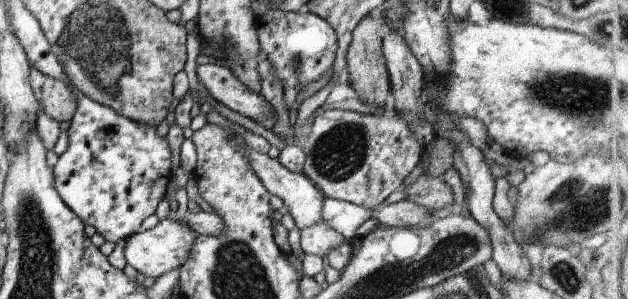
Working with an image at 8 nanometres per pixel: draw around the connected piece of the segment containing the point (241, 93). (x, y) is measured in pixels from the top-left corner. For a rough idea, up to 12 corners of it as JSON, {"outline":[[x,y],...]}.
{"outline":[[198,65],[199,83],[234,112],[272,129],[274,107],[228,66]]}

